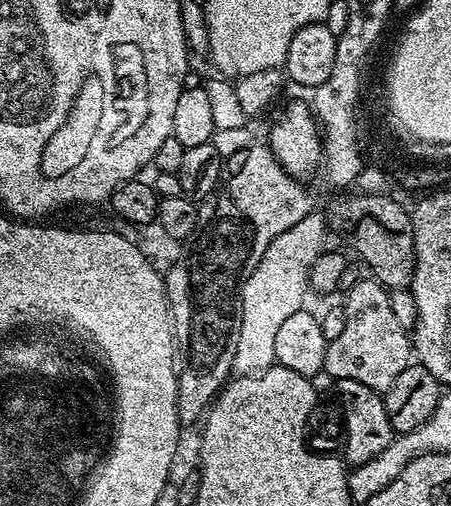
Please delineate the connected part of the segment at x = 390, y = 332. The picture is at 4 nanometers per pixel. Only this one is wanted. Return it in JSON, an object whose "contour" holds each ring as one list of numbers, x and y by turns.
{"contour":[[362,277,353,288,345,292,344,308,346,320,344,329,340,337,327,342,326,344,326,366,325,374,331,375,331,380,337,381,347,379,348,381,360,381,360,385,368,385,368,389,384,393,404,373,404,369,412,363,412,339,407,328,396,321,396,312,392,309,390,291,383,287,377,279,373,277]]}

